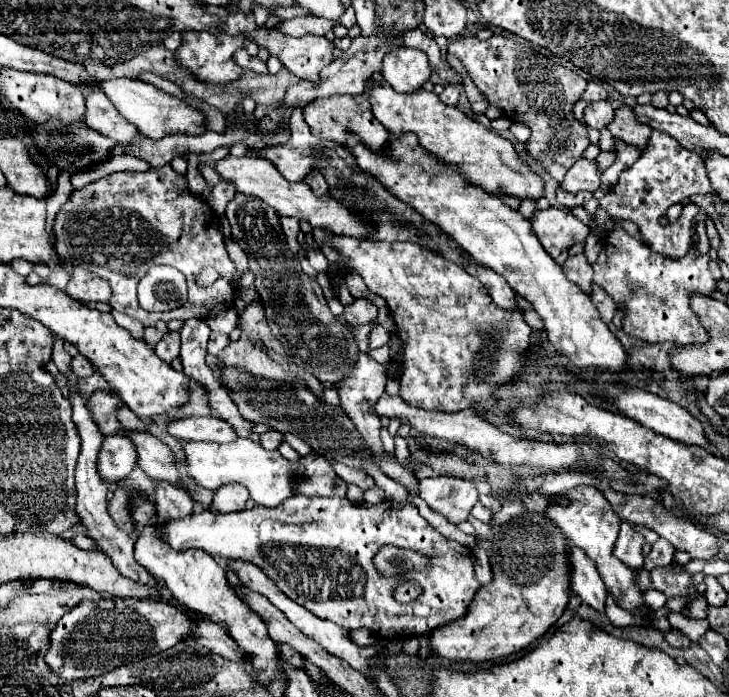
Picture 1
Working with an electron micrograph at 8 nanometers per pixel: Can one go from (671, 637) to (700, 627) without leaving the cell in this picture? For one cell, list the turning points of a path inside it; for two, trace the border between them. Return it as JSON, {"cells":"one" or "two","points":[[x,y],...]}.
{"cells":"two","points":[[672,627],[675,627],[676,629],[683,631],[683,633],[685,633],[689,637],[690,642]]}

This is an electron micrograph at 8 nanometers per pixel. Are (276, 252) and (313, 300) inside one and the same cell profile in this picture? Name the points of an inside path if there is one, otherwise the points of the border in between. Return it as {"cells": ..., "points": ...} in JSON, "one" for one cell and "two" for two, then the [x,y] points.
{"cells":"one","points":[[290,275]]}

